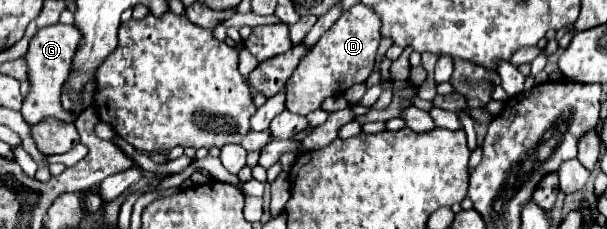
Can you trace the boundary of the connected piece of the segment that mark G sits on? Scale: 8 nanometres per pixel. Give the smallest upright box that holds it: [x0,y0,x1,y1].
[22,23,80,125]

